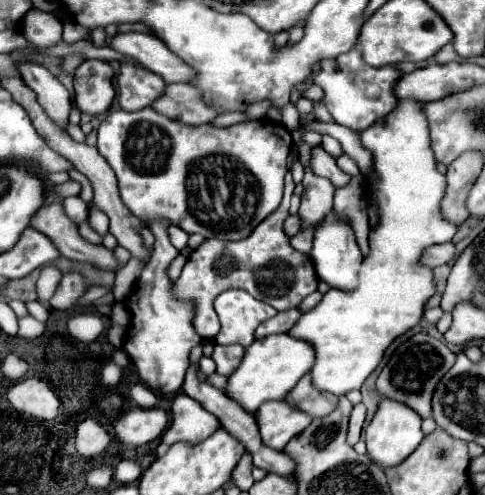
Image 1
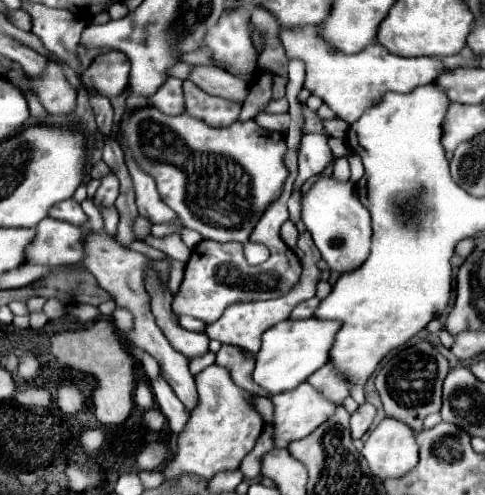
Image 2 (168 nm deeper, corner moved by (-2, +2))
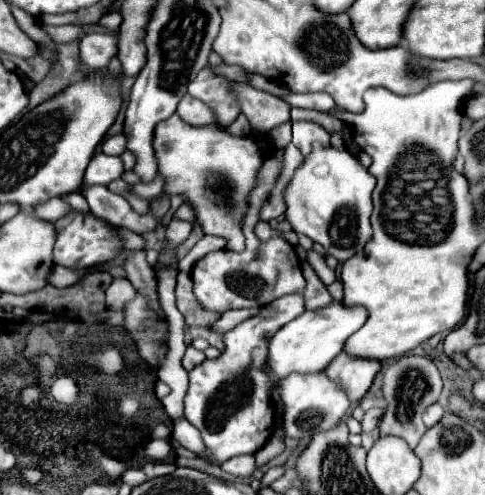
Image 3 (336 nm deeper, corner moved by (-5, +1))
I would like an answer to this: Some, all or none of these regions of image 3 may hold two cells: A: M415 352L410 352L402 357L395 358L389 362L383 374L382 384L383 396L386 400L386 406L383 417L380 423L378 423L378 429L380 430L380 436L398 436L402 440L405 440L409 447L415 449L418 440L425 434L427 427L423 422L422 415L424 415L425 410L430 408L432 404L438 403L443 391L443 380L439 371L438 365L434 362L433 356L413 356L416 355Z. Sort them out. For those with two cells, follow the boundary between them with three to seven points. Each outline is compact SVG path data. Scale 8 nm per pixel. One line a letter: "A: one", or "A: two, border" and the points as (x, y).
A: one

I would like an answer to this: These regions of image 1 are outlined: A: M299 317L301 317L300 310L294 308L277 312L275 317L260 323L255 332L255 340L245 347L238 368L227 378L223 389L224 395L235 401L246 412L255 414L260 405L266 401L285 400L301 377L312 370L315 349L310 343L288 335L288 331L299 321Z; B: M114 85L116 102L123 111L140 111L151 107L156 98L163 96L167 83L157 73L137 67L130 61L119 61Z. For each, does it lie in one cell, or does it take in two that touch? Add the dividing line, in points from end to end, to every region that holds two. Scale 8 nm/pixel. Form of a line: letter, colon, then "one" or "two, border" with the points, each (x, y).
A: two, border (287, 332), (268, 334), (262, 338), (255, 338)
B: one

